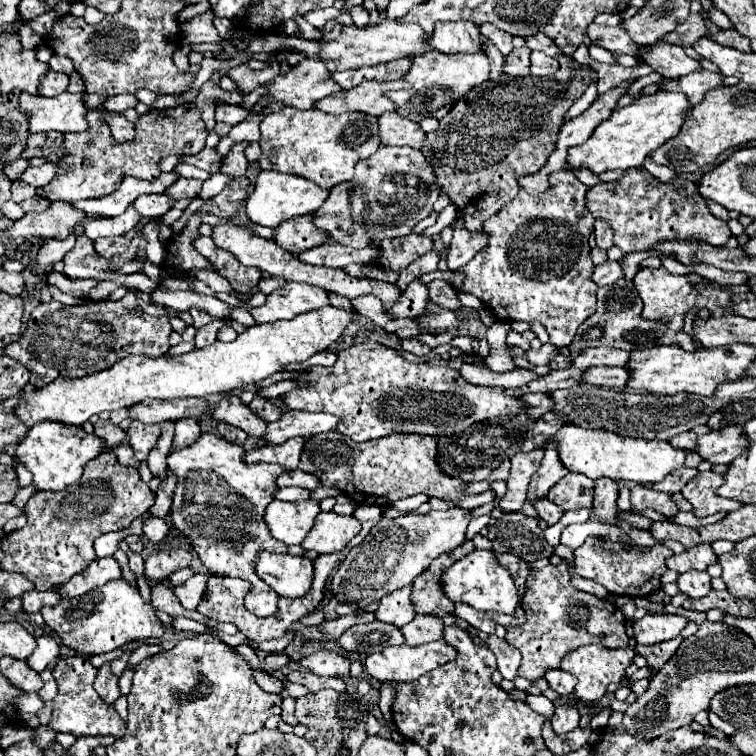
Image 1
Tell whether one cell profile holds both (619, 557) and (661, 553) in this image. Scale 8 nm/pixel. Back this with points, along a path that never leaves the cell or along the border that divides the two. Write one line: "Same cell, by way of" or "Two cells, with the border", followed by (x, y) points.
Same cell, by way of (640, 557)

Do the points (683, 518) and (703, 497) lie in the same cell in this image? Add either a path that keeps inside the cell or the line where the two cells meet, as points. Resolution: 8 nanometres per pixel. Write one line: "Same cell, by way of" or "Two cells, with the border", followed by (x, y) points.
Two cells, with the border (692, 512), (692, 514), (694, 514), (694, 516), (697, 516), (698, 518), (704, 518), (721, 512), (728, 513)

